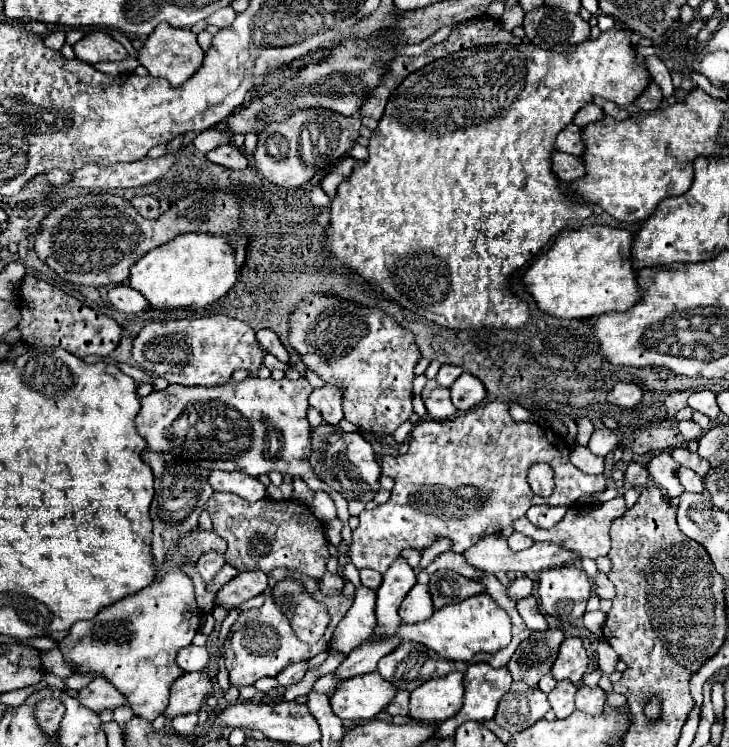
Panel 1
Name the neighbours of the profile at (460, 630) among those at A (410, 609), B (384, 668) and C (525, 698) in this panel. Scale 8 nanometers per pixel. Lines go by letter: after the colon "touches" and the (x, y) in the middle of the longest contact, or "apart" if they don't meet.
A: touches (420, 621)
B: touches (431, 650)
C: apart

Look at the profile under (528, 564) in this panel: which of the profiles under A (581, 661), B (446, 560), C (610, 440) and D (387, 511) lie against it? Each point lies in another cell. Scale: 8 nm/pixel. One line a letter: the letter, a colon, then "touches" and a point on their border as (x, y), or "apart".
A: apart
B: touches (470, 564)
C: apart
D: touches (481, 539)

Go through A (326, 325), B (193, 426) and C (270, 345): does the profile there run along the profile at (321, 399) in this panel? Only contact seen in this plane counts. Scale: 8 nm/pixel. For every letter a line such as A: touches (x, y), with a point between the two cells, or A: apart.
A: touches (343, 394)
B: touches (308, 396)
C: apart

